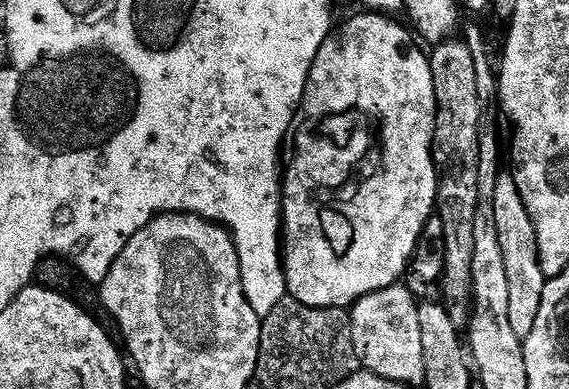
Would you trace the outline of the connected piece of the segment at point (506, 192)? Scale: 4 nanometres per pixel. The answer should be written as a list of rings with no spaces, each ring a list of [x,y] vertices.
[[[501,170],[495,182],[495,219],[499,232],[499,245],[503,252],[504,269],[508,279],[508,321],[515,334],[524,337],[531,334],[535,326],[535,317],[539,315],[539,306],[543,303],[543,290],[547,277],[543,274],[543,266],[539,258],[539,242],[535,234],[535,222],[531,222],[531,214],[527,214],[527,206],[523,206],[523,198],[519,194],[519,186],[515,182],[512,171]]]

